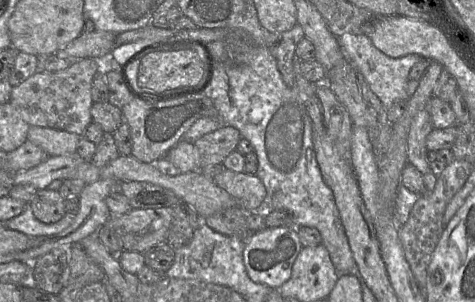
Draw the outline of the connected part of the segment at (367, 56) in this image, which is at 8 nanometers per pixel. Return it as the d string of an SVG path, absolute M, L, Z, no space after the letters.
M345 33L337 37L337 41L346 59L357 72L362 74L386 110L395 101L409 99L407 91L409 72L424 57L417 54L409 54L400 58L389 57L376 48L366 34Z

